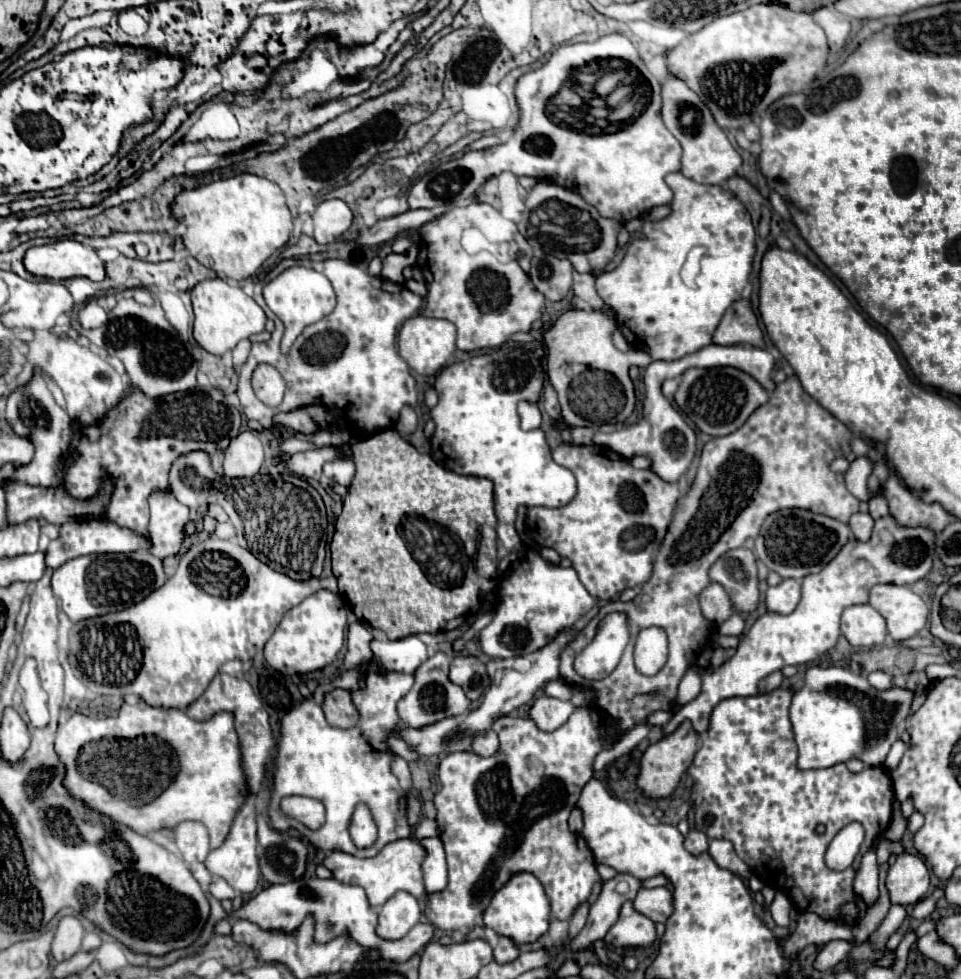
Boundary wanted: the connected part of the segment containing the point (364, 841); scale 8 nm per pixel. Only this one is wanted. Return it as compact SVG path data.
M357 806L353 820L351 820L351 838L359 848L367 848L377 838L377 826L367 810L367 806Z

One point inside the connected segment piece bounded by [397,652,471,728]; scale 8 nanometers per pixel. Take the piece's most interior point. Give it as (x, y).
(433, 697)

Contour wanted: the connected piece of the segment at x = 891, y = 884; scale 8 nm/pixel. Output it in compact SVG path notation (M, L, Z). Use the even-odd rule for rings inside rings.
M907 852L899 854L897 862L887 872L885 886L893 904L911 906L919 902L929 890L929 870L923 858Z

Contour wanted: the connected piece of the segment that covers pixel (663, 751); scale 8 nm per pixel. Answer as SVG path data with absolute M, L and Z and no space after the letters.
M683 722L673 734L661 738L659 742L651 744L645 754L641 756L641 762L639 762L639 774L635 778L635 784L637 784L637 790L649 798L649 800L661 800L661 798L669 798L675 790L677 790L677 784L679 780L683 778L683 774L687 772L687 768L691 766L693 762L693 756L697 752L697 732L691 728L689 722Z

